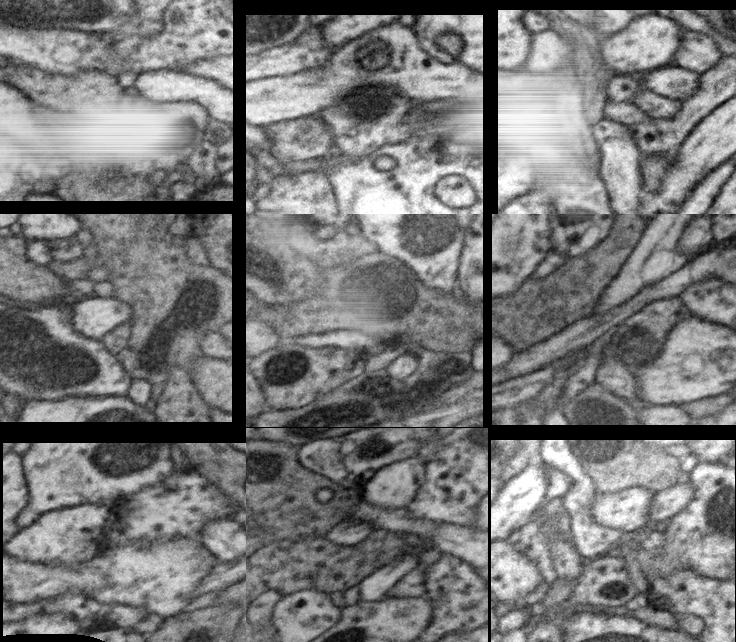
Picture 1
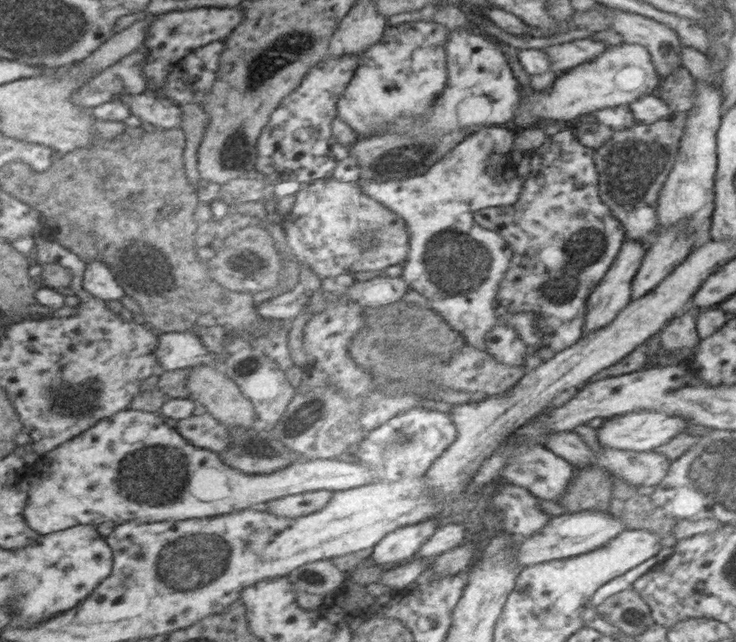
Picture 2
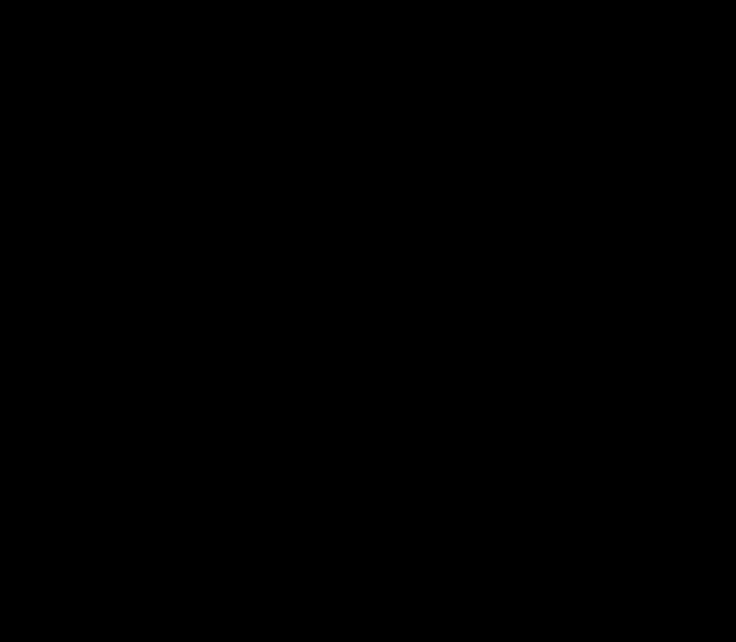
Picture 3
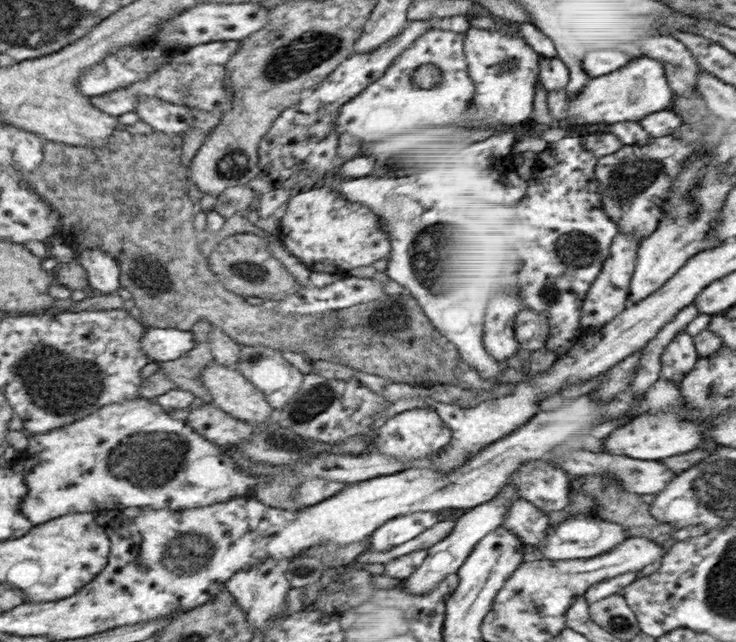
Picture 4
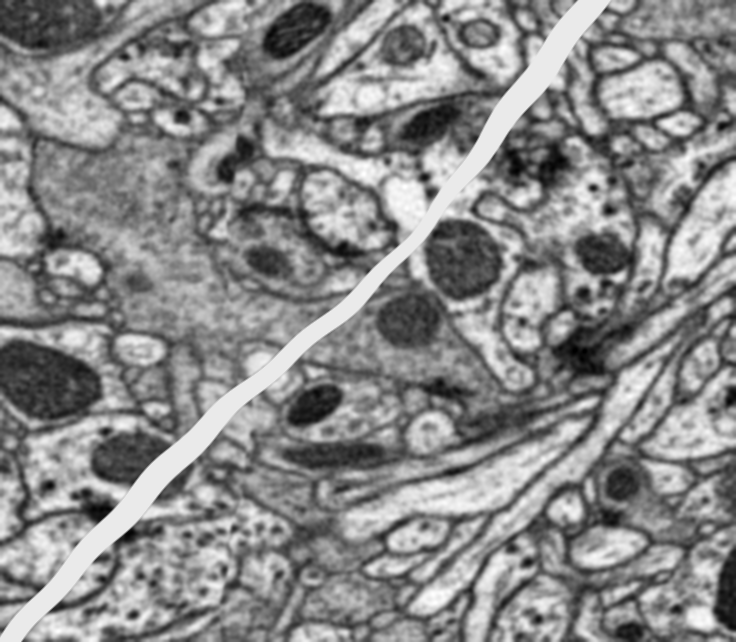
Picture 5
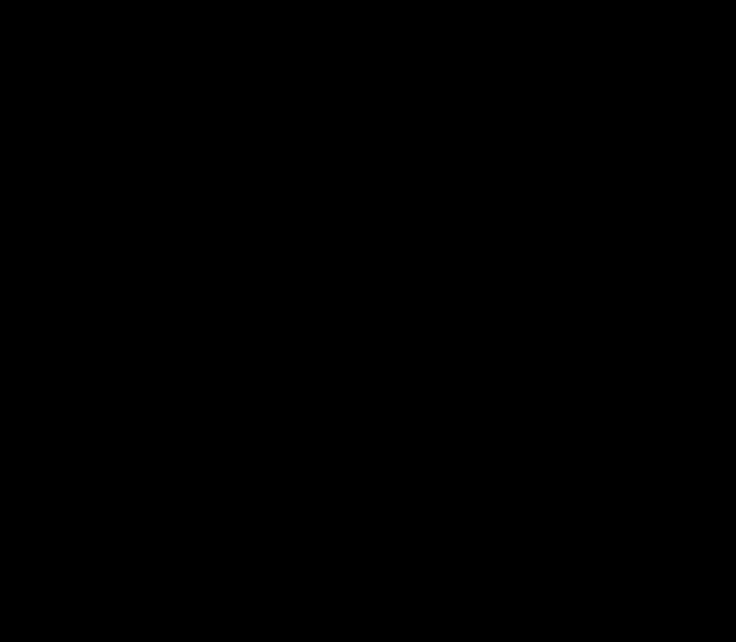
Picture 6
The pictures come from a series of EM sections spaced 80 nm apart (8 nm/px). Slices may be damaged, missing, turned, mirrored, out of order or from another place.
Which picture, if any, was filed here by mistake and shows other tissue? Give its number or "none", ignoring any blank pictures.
none

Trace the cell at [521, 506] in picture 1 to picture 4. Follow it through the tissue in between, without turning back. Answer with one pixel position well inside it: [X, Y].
[496, 557]

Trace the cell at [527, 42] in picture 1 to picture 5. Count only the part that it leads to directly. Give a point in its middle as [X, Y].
[495, 65]

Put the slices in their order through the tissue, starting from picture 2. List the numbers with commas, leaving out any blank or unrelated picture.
2, 4, 5, 1

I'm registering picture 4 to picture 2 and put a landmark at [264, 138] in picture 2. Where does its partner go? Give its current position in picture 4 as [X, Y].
[264, 145]

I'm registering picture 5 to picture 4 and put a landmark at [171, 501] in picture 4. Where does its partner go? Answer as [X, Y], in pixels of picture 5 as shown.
[177, 518]

